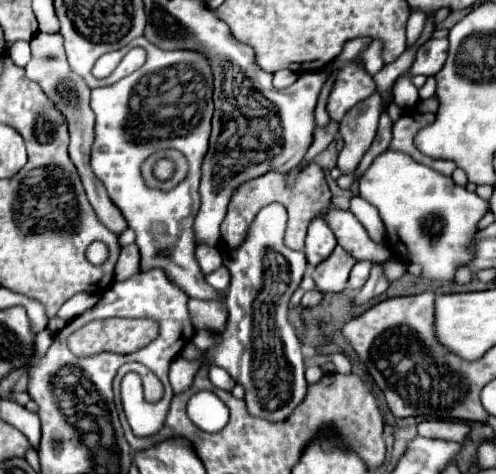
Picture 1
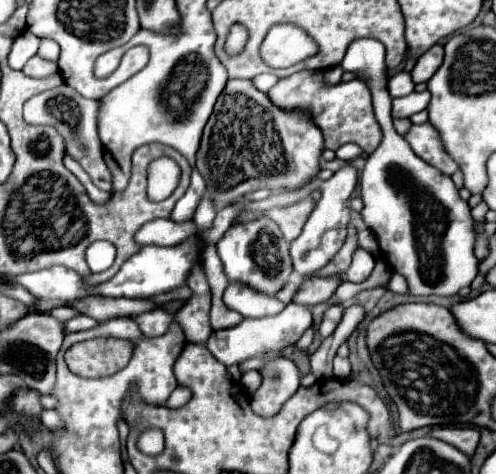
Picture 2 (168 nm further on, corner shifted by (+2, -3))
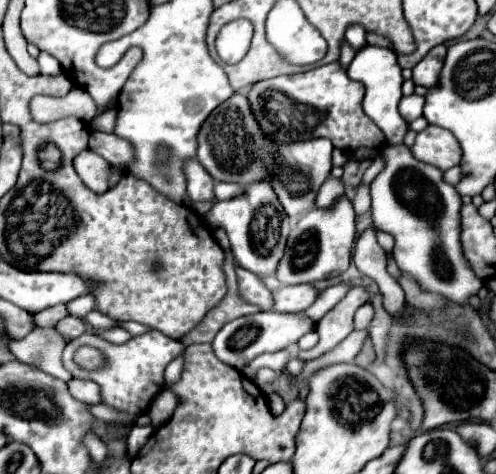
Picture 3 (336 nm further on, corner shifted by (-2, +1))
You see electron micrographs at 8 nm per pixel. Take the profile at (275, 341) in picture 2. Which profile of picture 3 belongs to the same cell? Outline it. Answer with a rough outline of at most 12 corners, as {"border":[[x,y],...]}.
{"border":[[258,312],[228,322],[214,354],[242,370],[264,352],[296,344],[314,324]]}

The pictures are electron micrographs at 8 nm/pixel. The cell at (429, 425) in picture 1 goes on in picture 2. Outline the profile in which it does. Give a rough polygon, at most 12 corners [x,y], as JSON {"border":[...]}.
{"border":[[434,428],[430,436],[470,456],[480,432],[476,428]]}

